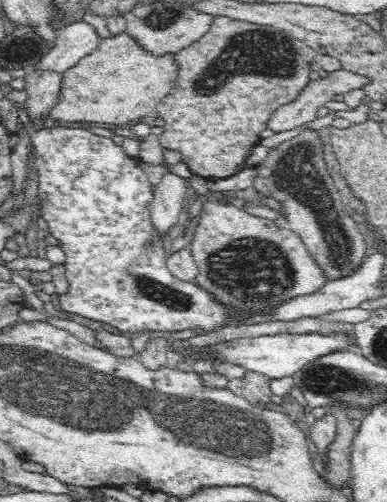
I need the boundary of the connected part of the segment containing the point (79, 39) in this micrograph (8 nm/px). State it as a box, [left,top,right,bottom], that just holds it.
[41,17,100,74]

